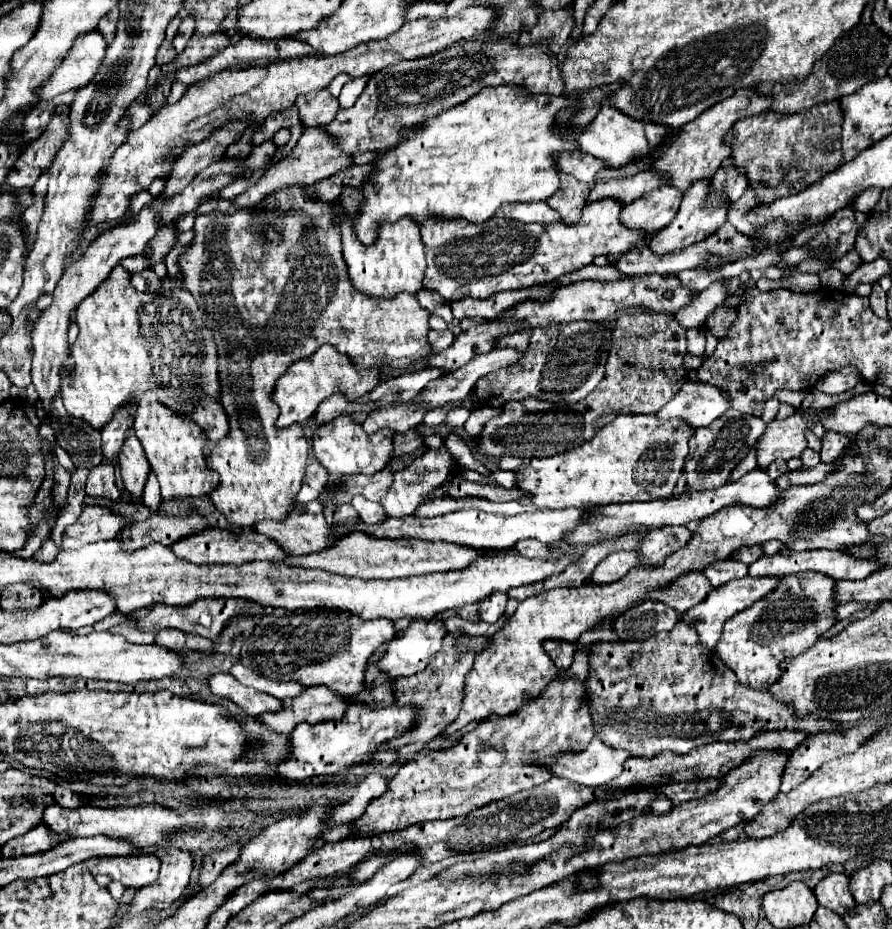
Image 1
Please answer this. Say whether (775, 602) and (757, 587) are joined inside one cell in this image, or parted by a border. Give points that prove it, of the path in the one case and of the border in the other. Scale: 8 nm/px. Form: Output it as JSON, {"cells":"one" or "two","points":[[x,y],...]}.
{"cells":"two","points":[[732,618],[735,614],[748,610],[755,602],[765,598],[767,594],[770,594],[770,591],[775,590],[780,582],[780,577]]}

